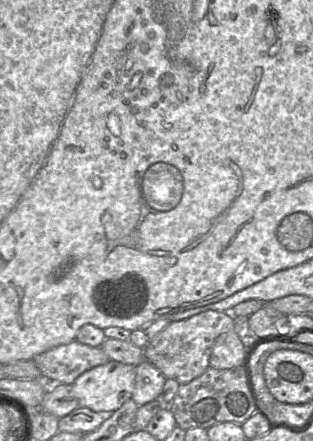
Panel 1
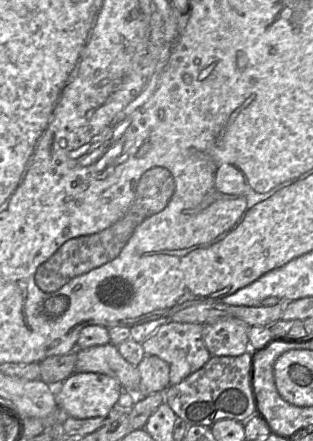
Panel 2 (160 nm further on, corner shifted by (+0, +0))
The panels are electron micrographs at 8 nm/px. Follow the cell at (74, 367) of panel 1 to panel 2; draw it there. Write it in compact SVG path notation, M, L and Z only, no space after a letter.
M108 343L74 351L77 352L75 372L108 375L118 380L124 389L136 395L140 384L140 373L136 366L121 356L116 345Z

